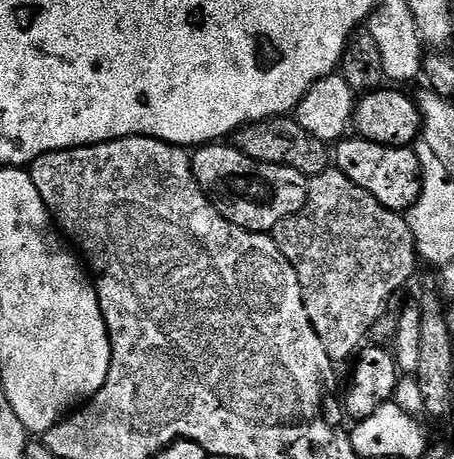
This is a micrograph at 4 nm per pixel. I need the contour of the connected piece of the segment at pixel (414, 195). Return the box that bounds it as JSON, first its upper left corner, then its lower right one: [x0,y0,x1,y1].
[335,137,422,211]

